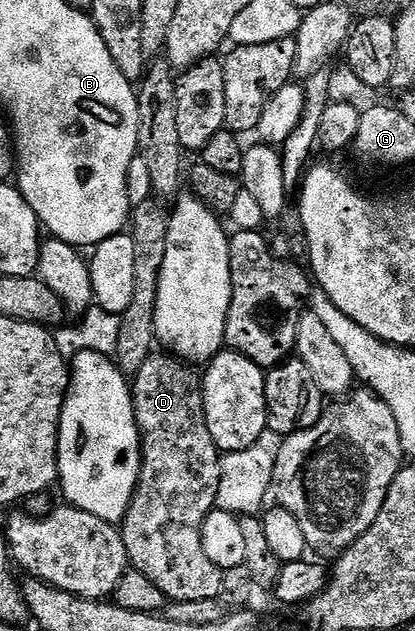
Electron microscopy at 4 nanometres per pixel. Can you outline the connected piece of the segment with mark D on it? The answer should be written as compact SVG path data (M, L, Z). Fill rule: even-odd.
M172 354L149 355L136 375L131 380L131 415L134 424L137 426L137 434L141 446L141 470L137 473L137 487L133 490L133 497L129 508L125 512L125 519L119 525L119 531L123 538L123 546L127 546L130 565L136 571L144 574L147 578L159 586L161 593L165 595L166 601L178 604L179 602L203 602L204 600L216 600L221 595L221 574L222 569L215 567L203 554L201 542L201 526L207 514L214 511L217 501L217 490L219 486L219 474L221 473L221 456L218 453L213 439L205 426L205 407L201 398L201 380L188 363L182 362Z

